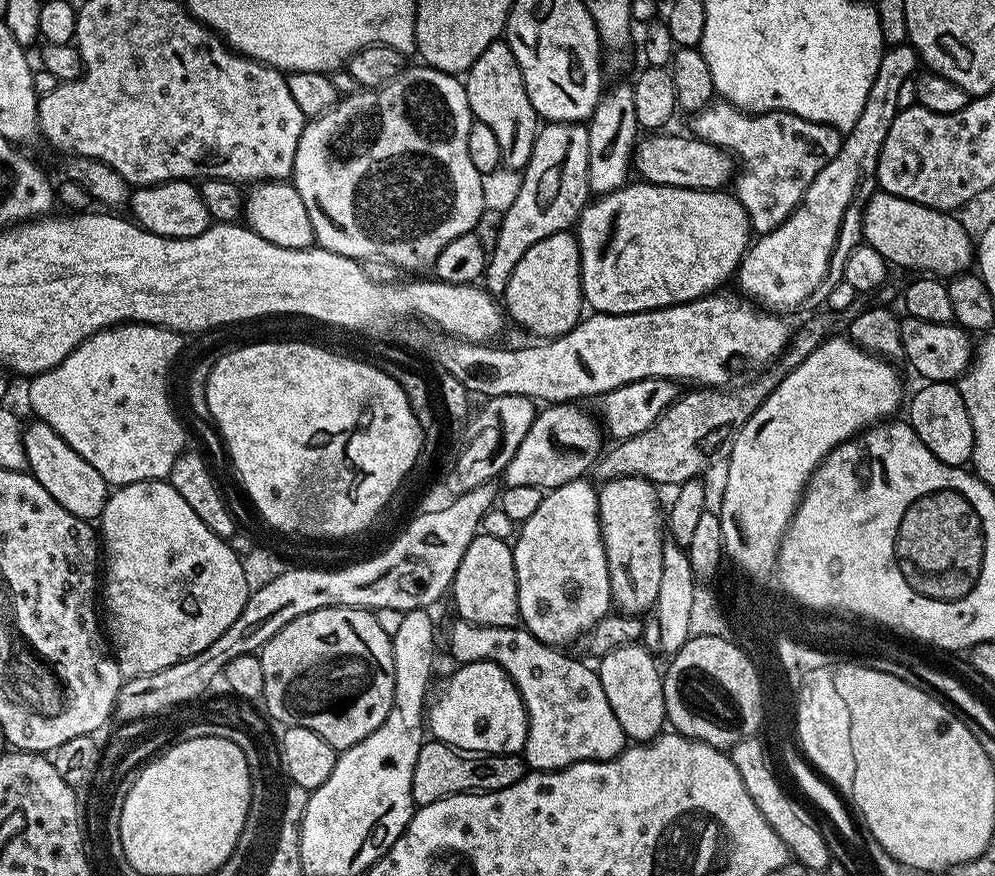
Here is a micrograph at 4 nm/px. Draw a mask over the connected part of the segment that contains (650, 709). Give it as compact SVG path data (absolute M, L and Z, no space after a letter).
M640 642L627 644L621 648L610 650L610 654L599 657L598 671L602 690L606 690L606 698L610 702L610 710L614 710L614 718L618 718L625 737L632 742L647 742L656 739L666 728L666 702L664 701L664 677L661 665L656 665L657 657L652 655Z

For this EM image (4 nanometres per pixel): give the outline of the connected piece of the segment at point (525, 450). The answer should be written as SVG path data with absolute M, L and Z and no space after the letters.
M575 403L549 404L541 407L537 411L530 430L526 430L526 438L522 438L522 446L518 446L518 450L514 450L514 458L510 458L510 462L504 467L503 483L507 486L534 486L551 490L571 480L581 479L585 475L584 471L588 467L589 471L601 455L600 436L602 437L601 425L597 421L595 424L591 414L583 412Z

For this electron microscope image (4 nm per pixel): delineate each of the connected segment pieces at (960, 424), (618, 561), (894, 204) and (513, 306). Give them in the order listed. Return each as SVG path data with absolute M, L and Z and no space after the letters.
M928 382L911 396L906 404L907 423L912 425L918 438L943 462L955 468L967 465L974 450L974 430L970 426L970 414L966 402L962 402L959 387L952 382Z
M627 476L605 480L599 485L598 518L600 519L600 533L604 549L608 555L608 569L610 570L610 590L613 605L624 614L644 614L653 607L658 598L658 585L662 583L662 554L666 543L662 535L662 504L656 497L657 485L651 480L643 480L641 476Z
M883 190L871 196L868 205L864 207L862 236L871 248L882 254L889 265L920 268L916 270L924 274L935 274L940 278L965 273L974 260L972 236L959 224L955 215L915 204Z
M571 231L559 232L558 234L550 234L550 238L542 238L542 242L534 242L534 246L530 246L530 250L526 250L526 254L522 254L522 258L518 262L518 266L514 266L514 274L510 274L510 282L506 286L502 297L503 307L506 309L507 315L516 324L521 324L528 332L533 332L536 338L555 338L565 336L574 325L579 324L582 319L582 311L585 307L584 292L580 289L580 242L579 239Z

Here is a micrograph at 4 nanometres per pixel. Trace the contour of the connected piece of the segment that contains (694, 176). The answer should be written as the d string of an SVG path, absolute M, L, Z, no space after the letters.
M648 134L644 141L641 139L634 149L634 168L640 171L639 179L650 184L661 184L671 188L702 188L705 190L720 190L724 184L733 179L734 160L727 152L722 151L705 140L698 140L691 134L685 136L660 136L664 134Z

